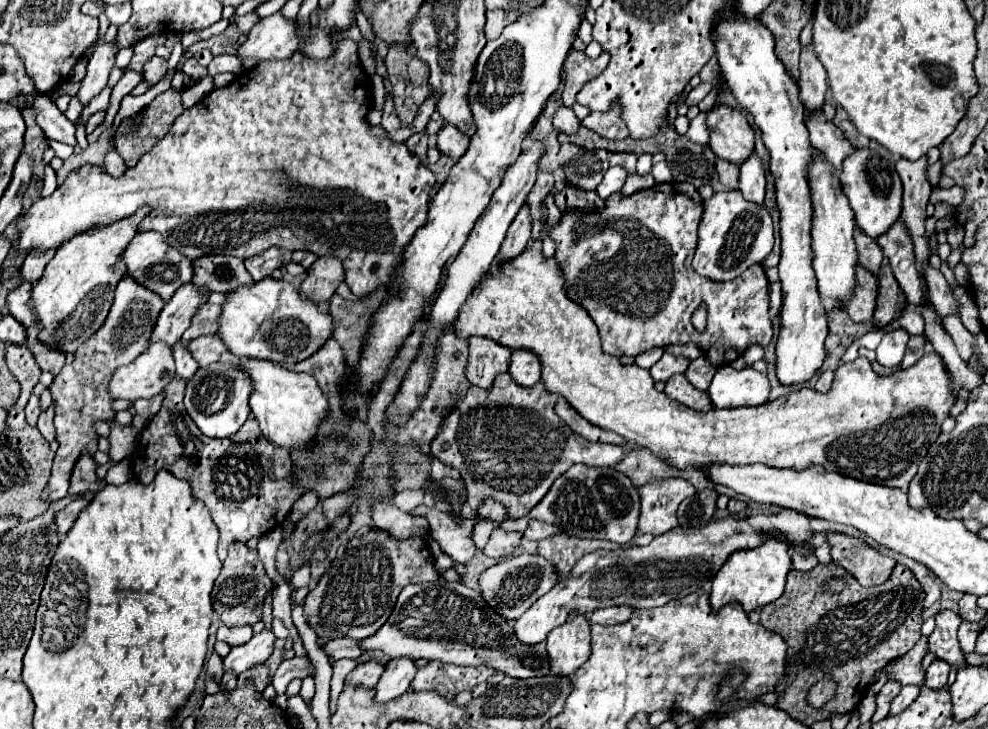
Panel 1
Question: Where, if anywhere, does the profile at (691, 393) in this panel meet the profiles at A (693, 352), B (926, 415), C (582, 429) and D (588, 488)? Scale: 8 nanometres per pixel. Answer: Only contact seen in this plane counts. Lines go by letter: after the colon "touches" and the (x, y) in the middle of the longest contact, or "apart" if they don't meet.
A: apart
B: touches (686, 405)
C: apart
D: apart

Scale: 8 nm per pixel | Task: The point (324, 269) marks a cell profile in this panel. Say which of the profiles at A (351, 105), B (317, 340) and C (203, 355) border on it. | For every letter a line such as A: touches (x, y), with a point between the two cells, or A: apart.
A: touches (338, 259)
B: touches (306, 298)
C: apart

